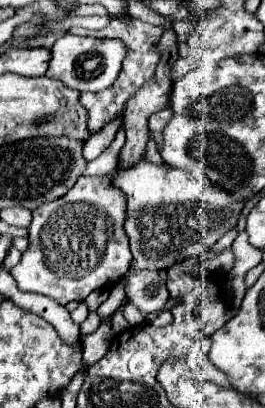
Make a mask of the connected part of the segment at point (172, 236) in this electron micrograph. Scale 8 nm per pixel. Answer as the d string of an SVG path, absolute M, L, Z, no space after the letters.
M144 155L136 165L130 165L126 169L120 167L120 159L116 169L108 175L112 187L120 189L126 195L126 235L130 241L130 251L132 251L132 263L128 273L136 271L168 271L172 265L192 259L192 257L202 257L206 251L212 249L212 245L230 229L236 227L238 217L246 205L246 201L236 199L232 193L224 191L216 183L212 183L202 171L190 173L184 169L174 169L170 165L156 165L150 163Z

